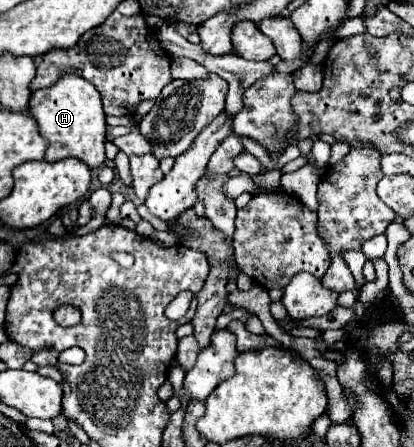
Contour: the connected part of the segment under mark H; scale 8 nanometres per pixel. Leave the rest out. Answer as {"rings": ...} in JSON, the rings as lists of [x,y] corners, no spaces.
{"rings":[[[76,74],[62,76],[54,86],[36,90],[28,102],[28,116],[38,124],[40,136],[46,138],[52,146],[62,146],[68,150],[46,150],[46,162],[58,162],[64,158],[78,158],[88,164],[90,170],[100,168],[106,160],[104,142],[106,142],[106,122],[102,112],[102,100],[98,90],[84,78]]]}

